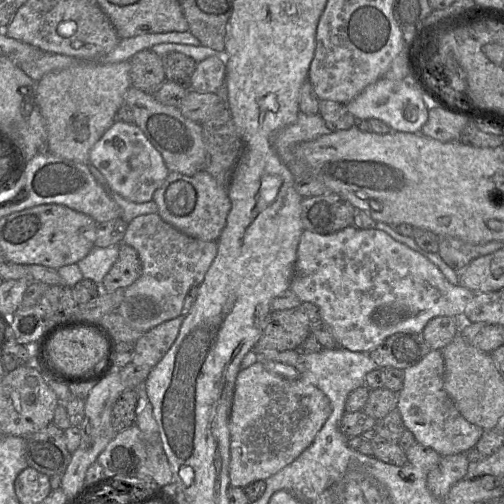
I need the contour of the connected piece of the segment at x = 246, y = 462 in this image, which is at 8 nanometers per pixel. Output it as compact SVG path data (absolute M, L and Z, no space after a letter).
M261 361L240 370L229 418L230 486L245 488L293 462L312 444L330 414L328 397L302 377L284 378L268 371Z

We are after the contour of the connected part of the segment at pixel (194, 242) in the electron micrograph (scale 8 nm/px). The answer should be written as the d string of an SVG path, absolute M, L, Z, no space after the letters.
M157 213L141 215L129 222L121 243L137 251L142 273L132 285L123 289L123 299L116 312L140 333L182 314L188 292L203 282L218 251L216 241L187 236L164 222Z

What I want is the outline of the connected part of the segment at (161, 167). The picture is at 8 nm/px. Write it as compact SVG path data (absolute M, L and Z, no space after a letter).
M118 120L91 149L89 164L101 172L113 191L134 203L151 201L154 192L163 185L170 173L161 154L142 130L134 123Z

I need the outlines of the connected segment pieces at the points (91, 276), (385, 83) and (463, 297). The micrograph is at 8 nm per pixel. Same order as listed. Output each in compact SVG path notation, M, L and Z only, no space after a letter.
M113 245L107 248L94 247L85 258L80 260L77 265L84 279L101 284L104 277L118 259L119 245Z
M385 77L368 85L360 94L346 104L356 120L376 118L386 123L393 131L419 133L428 119L428 108L420 91L405 80Z
M348 226L332 234L319 234L309 230L303 230L297 247L295 272L290 284L290 289L302 302L311 302L319 308L321 321L330 330L338 346L357 352L369 352L381 344L387 337L398 332L422 333L426 324L435 317L455 316L462 318L467 304L476 294L462 285L451 284L441 270L429 259L412 250L405 244L396 241L387 233L376 228L357 229L353 226Z

